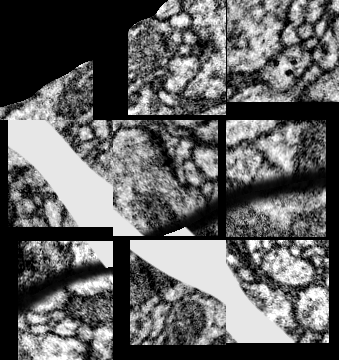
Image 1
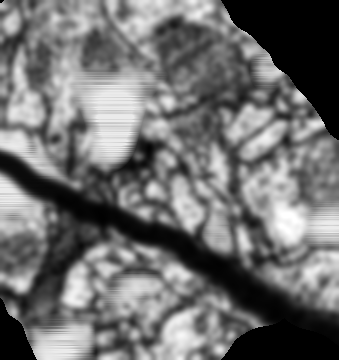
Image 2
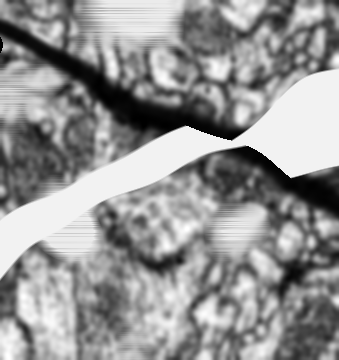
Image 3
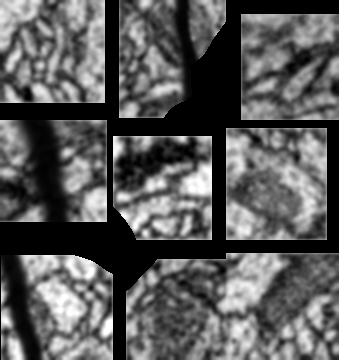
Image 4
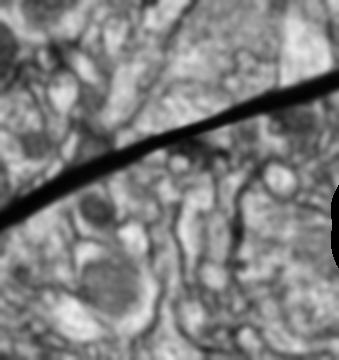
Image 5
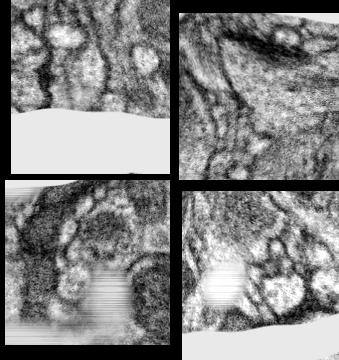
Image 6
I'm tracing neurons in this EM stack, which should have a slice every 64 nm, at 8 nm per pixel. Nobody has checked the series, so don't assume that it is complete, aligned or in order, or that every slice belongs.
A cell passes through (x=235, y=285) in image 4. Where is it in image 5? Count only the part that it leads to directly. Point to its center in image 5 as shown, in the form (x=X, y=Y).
(x=121, y=101)

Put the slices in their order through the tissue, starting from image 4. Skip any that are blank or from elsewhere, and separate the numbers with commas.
4, 1, 6, 5, 3, 2

